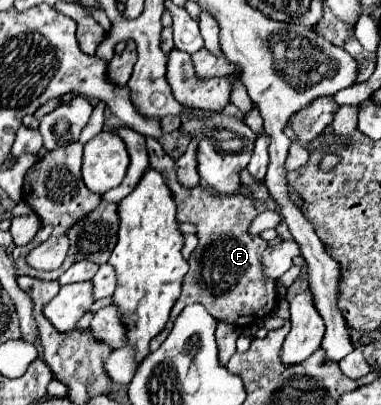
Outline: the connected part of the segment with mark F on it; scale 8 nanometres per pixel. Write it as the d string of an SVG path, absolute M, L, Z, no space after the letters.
M152 137L146 139L146 145L150 155L150 167L164 177L164 183L168 183L168 189L172 191L172 197L176 201L176 219L186 221L186 217L190 217L190 221L196 225L196 237L198 237L198 247L192 251L188 259L188 275L184 275L182 295L172 307L170 321L164 327L164 331L150 341L150 351L156 351L164 343L164 339L172 329L174 319L182 313L186 305L192 303L204 305L208 313L216 317L216 321L232 323L238 327L250 327L268 313L274 313L278 301L274 291L274 281L266 281L262 277L262 265L260 265L260 255L266 249L266 241L248 235L248 225L256 217L254 203L240 191L236 195L214 195L206 187L194 187L186 191L176 181L174 159L168 157L160 147L160 143L154 141Z

